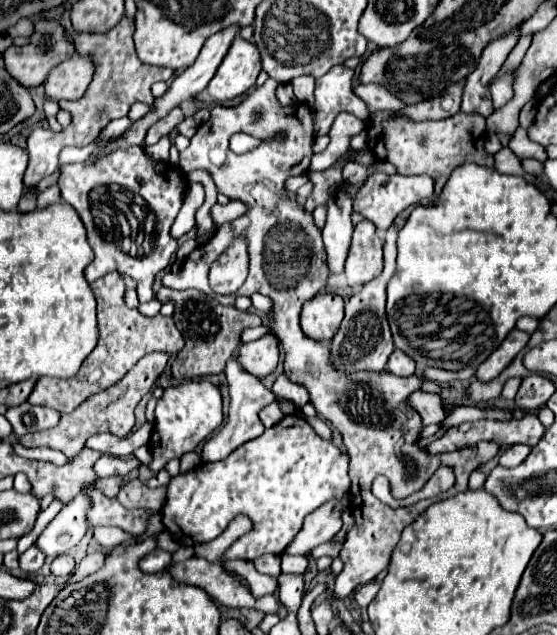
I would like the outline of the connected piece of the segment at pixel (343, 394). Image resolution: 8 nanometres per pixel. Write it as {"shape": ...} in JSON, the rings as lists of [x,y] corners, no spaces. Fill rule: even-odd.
{"shape":[[[267,79],[261,87],[257,87],[253,93],[249,93],[239,105],[235,107],[223,107],[223,105],[215,105],[211,109],[211,117],[205,125],[201,125],[197,129],[197,135],[191,137],[191,145],[181,151],[181,161],[179,161],[179,167],[185,171],[185,173],[191,173],[191,171],[197,171],[197,169],[203,169],[203,171],[209,171],[209,175],[213,177],[219,193],[231,197],[231,199],[241,199],[243,203],[249,205],[249,211],[231,221],[231,223],[225,223],[225,225],[219,225],[215,235],[211,237],[213,241],[207,241],[203,245],[199,245],[199,249],[191,251],[181,267],[179,273],[173,273],[173,271],[167,271],[161,279],[163,285],[171,287],[171,289],[199,289],[207,295],[213,297],[213,291],[209,287],[209,270],[212,263],[221,255],[221,251],[224,251],[238,236],[244,236],[249,243],[249,255],[251,255],[251,265],[249,265],[249,275],[243,283],[243,287],[239,289],[239,293],[263,293],[267,297],[273,299],[273,313],[271,313],[271,319],[269,319],[269,327],[275,331],[275,335],[281,339],[283,343],[283,349],[285,349],[285,375],[289,375],[295,383],[301,383],[307,387],[309,395],[311,395],[311,403],[313,407],[317,409],[319,415],[323,415],[329,423],[333,423],[333,427],[341,433],[343,437],[343,445],[347,449],[347,455],[349,455],[349,477],[351,477],[351,491],[349,491],[349,497],[351,497],[351,513],[355,515],[355,527],[353,531],[349,531],[343,547],[341,547],[341,561],[343,561],[343,571],[337,575],[337,587],[335,587],[335,597],[341,597],[345,599],[353,589],[377,579],[379,573],[383,573],[389,565],[389,557],[391,557],[391,551],[393,547],[397,545],[399,537],[401,537],[401,531],[413,521],[413,517],[417,513],[413,513],[413,505],[411,507],[401,507],[401,509],[391,509],[389,505],[381,503],[373,493],[371,493],[371,483],[377,475],[385,475],[391,483],[393,483],[393,493],[395,497],[405,497],[417,489],[423,487],[423,483],[427,483],[427,479],[439,469],[439,467],[451,467],[453,473],[455,473],[455,485],[431,499],[431,501],[421,501],[421,505],[415,507],[415,511],[425,511],[433,501],[441,501],[441,499],[447,499],[447,497],[453,497],[461,491],[467,489],[467,481],[469,481],[469,475],[473,469],[477,469],[481,463],[487,463],[489,459],[493,459],[497,453],[499,453],[499,445],[493,443],[493,441],[481,441],[473,447],[465,447],[461,451],[453,451],[453,453],[441,453],[441,455],[429,455],[425,453],[425,449],[417,447],[415,441],[419,437],[419,431],[421,431],[421,417],[413,411],[413,409],[407,409],[407,397],[409,393],[413,393],[415,389],[421,387],[421,377],[417,375],[411,375],[411,377],[397,377],[389,371],[383,371],[383,373],[355,373],[355,375],[339,375],[331,363],[329,363],[329,347],[325,347],[325,343],[319,343],[319,341],[313,341],[309,339],[301,327],[299,327],[299,315],[301,315],[301,307],[307,299],[315,297],[323,287],[325,287],[325,279],[327,279],[327,265],[325,265],[325,249],[323,249],[323,241],[321,241],[321,233],[319,229],[315,227],[313,223],[313,217],[309,213],[303,211],[303,207],[295,201],[293,195],[289,195],[287,191],[283,191],[283,183],[287,177],[293,177],[293,175],[303,175],[307,173],[307,167],[309,167],[309,159],[313,155],[311,151],[311,145],[313,145],[313,113],[307,105],[299,103],[299,105],[293,105],[289,107],[289,113],[287,109],[277,101],[277,95],[275,95],[275,89],[277,89],[277,81],[275,79]],[[255,111],[261,111],[261,119],[255,123],[253,119],[253,113]],[[275,131],[285,131],[287,133],[287,139],[283,143],[267,143],[263,147],[257,147],[255,151],[251,151],[251,155],[235,155],[231,149],[229,149],[229,139],[235,135],[235,133],[249,133],[249,135],[255,135],[259,139],[267,139],[271,137]],[[405,459],[413,461],[413,465],[417,465],[415,473],[411,475],[405,467]]]}

